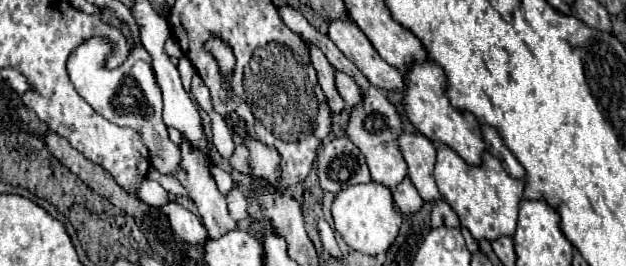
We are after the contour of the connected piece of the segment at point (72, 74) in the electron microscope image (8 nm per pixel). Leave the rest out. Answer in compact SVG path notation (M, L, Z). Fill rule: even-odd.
M137 36L137 44L135 44L131 56L125 60L125 64L115 70L109 70L109 68L105 68L105 60L97 58L99 56L97 48L95 50L93 48L95 48L93 42L83 40L71 52L71 56L67 60L67 72L69 72L69 78L75 86L75 90L79 92L81 98L85 98L89 102L89 106L95 112L99 112L109 122L137 130L143 138L143 144L149 150L151 166L157 172L161 172L163 176L171 176L175 170L181 168L181 148L169 140L167 126L161 118L163 100L161 100L161 90L157 86L157 80L155 80L155 74L151 68L149 52L143 48L143 44L139 42L139 36Z

